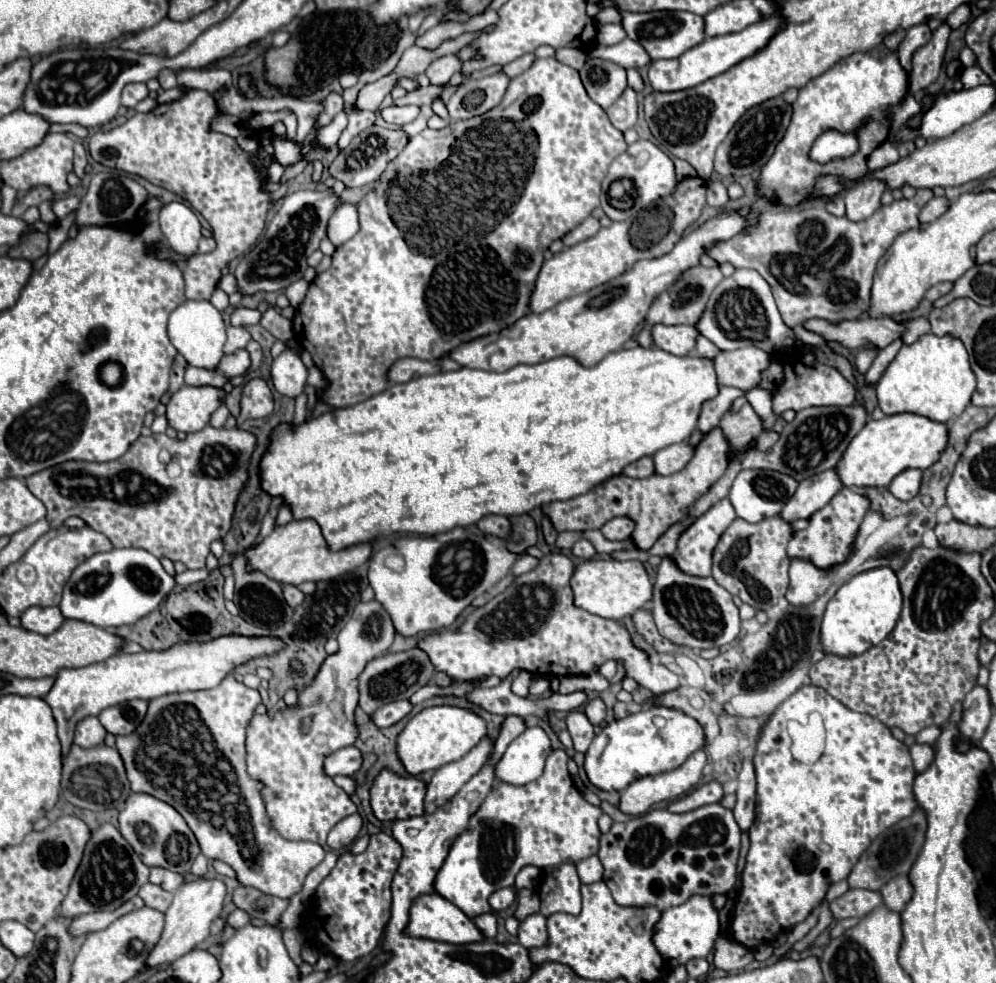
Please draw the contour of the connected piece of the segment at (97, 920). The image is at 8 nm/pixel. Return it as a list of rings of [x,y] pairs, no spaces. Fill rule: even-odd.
[[[136,895],[134,899],[126,901],[122,907],[114,909],[114,911],[94,911],[94,913],[88,913],[88,915],[80,915],[76,919],[72,919],[70,923],[70,935],[72,937],[80,937],[80,935],[88,935],[88,933],[94,933],[94,931],[102,931],[106,929],[112,921],[116,921],[118,917],[134,911],[134,909],[140,909],[144,907],[142,899]]]

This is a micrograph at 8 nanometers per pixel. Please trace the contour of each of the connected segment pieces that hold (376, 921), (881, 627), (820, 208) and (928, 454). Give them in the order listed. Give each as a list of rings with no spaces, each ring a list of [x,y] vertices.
[[[386,833],[370,837],[368,849],[360,855],[344,853],[332,873],[320,883],[314,895],[314,917],[308,919],[316,931],[316,941],[340,961],[356,961],[374,953],[386,923],[390,921],[390,883],[402,859],[402,847]]]
[[[876,567],[864,573],[858,573],[856,577],[852,577],[848,583],[844,583],[836,595],[830,599],[826,613],[824,613],[824,621],[822,621],[822,649],[826,655],[834,653],[834,655],[842,655],[842,657],[852,657],[852,655],[860,655],[866,649],[878,645],[882,639],[888,637],[888,633],[894,629],[898,617],[902,611],[902,593],[900,593],[900,585],[898,585],[898,577],[894,573],[894,569],[890,567]]]
[[[918,189],[916,197],[912,199],[900,199],[890,205],[882,205],[872,217],[864,221],[850,221],[848,217],[834,217],[824,209],[824,203],[812,203],[794,211],[766,211],[756,227],[746,229],[744,233],[736,235],[730,241],[716,243],[708,255],[700,259],[702,266],[717,266],[718,263],[732,263],[736,269],[748,267],[758,271],[770,285],[778,311],[788,327],[802,325],[804,321],[812,317],[828,319],[832,323],[842,319],[858,319],[868,311],[870,305],[870,289],[872,289],[872,277],[878,259],[888,251],[888,247],[894,243],[896,235],[914,229],[920,225],[918,213],[926,205],[926,201],[932,199],[930,189]]]
[[[898,413],[886,415],[880,421],[870,419],[862,431],[850,441],[836,471],[846,487],[888,487],[890,481],[904,469],[932,467],[948,445],[948,425],[934,423],[924,415]]]

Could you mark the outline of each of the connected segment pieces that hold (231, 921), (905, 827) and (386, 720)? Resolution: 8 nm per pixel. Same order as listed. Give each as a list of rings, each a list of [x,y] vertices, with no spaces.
[[[236,909],[236,911],[232,911],[230,915],[228,915],[228,925],[230,927],[234,927],[234,929],[240,929],[240,927],[244,927],[246,923],[250,923],[250,917],[248,917],[248,913],[246,911],[242,911],[242,909]]]
[[[918,807],[914,811],[914,815],[898,821],[894,827],[890,827],[882,835],[878,835],[878,839],[874,839],[874,843],[870,843],[870,847],[860,855],[858,863],[854,865],[854,869],[848,875],[850,889],[880,891],[880,887],[886,885],[890,879],[894,879],[898,875],[906,875],[906,871],[910,871],[914,859],[918,857],[918,853],[922,849],[924,833],[926,833],[926,815]]]
[[[394,701],[394,703],[386,703],[378,711],[374,711],[374,715],[370,715],[370,719],[374,721],[376,727],[390,727],[390,725],[398,723],[400,719],[404,719],[410,711],[412,711],[412,705],[408,701]]]

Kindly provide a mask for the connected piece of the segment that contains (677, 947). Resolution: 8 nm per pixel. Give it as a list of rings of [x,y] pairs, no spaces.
[[[692,895],[686,903],[678,907],[670,907],[662,913],[660,923],[656,925],[654,943],[658,951],[664,955],[664,959],[670,961],[670,967],[678,967],[678,965],[686,965],[690,959],[708,957],[718,935],[720,935],[720,921],[712,897]]]

